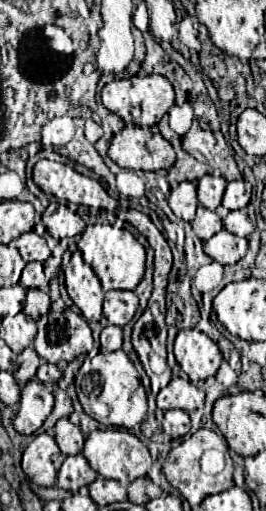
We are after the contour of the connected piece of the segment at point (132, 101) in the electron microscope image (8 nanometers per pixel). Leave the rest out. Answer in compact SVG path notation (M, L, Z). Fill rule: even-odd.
M147 74L147 76L131 76L131 78L117 78L103 86L101 90L103 106L117 116L123 118L125 124L137 124L141 128L155 126L163 114L175 104L175 92L171 82L161 74Z

